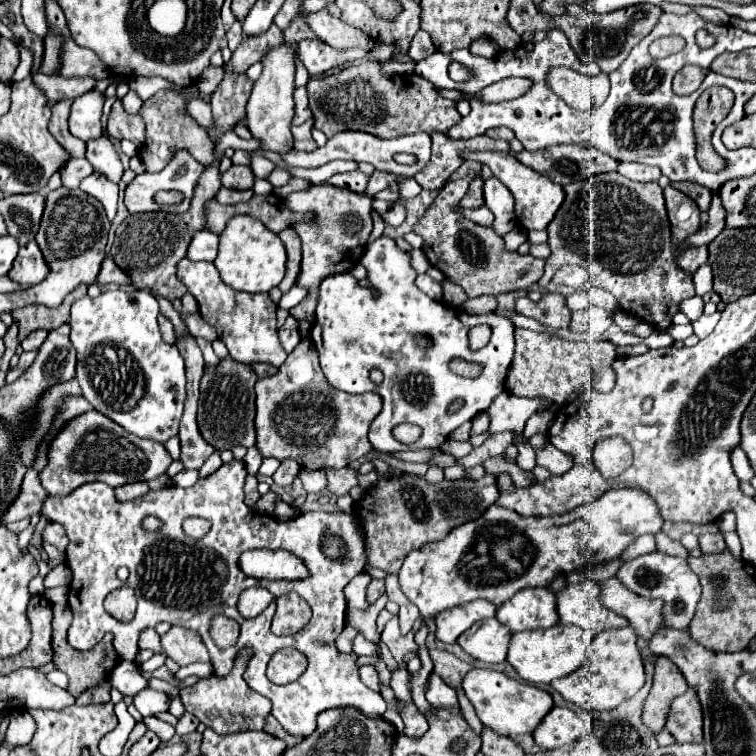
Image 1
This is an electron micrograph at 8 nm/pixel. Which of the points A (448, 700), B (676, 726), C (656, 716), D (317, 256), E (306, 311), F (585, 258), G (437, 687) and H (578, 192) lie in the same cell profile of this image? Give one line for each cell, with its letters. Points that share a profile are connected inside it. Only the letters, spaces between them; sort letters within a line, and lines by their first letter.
A G
B
C
D E
F H

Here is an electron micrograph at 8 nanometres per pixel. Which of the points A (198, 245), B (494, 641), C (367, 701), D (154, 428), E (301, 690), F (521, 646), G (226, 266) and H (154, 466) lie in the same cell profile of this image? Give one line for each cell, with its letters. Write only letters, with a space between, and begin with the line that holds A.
A
B
C E
D
F
G
H

